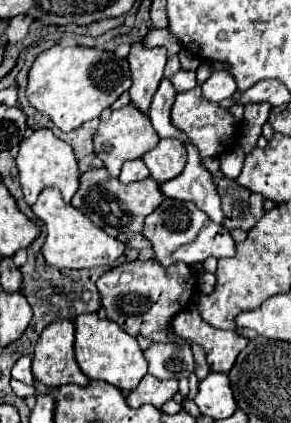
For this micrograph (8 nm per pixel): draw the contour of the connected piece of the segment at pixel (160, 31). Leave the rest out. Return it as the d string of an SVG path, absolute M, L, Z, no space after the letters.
M151 28L147 32L147 36L143 38L143 46L151 48L151 46L165 46L167 48L167 56L177 56L181 50L181 42L167 30L167 28Z

